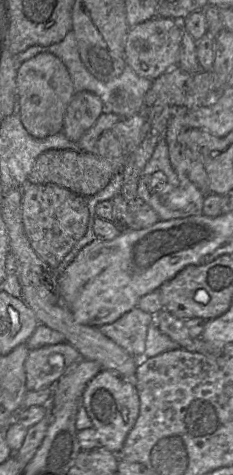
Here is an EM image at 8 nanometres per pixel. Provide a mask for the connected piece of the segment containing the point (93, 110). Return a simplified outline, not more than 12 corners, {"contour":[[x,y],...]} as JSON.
{"contour":[[75,93],[62,132],[78,143],[104,112],[101,99]]}

